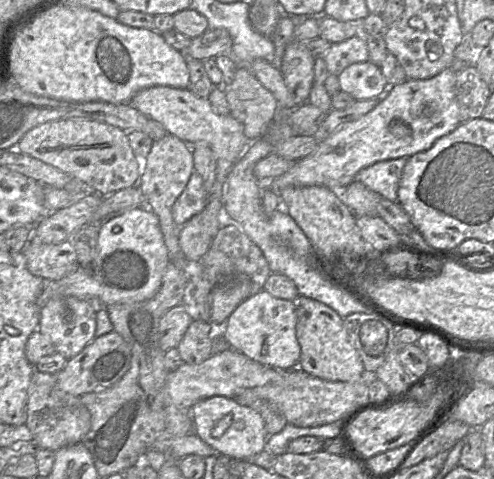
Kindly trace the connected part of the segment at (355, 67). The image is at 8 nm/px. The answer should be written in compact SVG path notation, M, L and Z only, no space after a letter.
M370 62L354 63L338 76L340 90L356 100L380 99L387 91L381 68Z

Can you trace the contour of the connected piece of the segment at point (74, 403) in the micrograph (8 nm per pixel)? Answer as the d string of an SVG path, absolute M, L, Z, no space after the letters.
M34 370L27 392L27 421L33 443L42 449L57 451L58 449L81 442L91 427L91 414L82 404L80 396L73 396L62 391L57 385L57 374L49 374Z

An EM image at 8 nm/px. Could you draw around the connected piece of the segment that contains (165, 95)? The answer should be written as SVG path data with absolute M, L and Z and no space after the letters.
M149 87L136 93L129 103L145 116L159 122L167 134L176 136L186 144L192 145L198 141L207 142L216 156L217 174L220 174L222 191L232 166L252 142L244 135L242 123L230 114L216 113L207 98L198 97L187 88Z

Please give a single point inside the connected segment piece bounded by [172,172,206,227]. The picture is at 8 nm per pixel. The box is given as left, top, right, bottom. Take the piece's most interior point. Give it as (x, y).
(191, 201)

